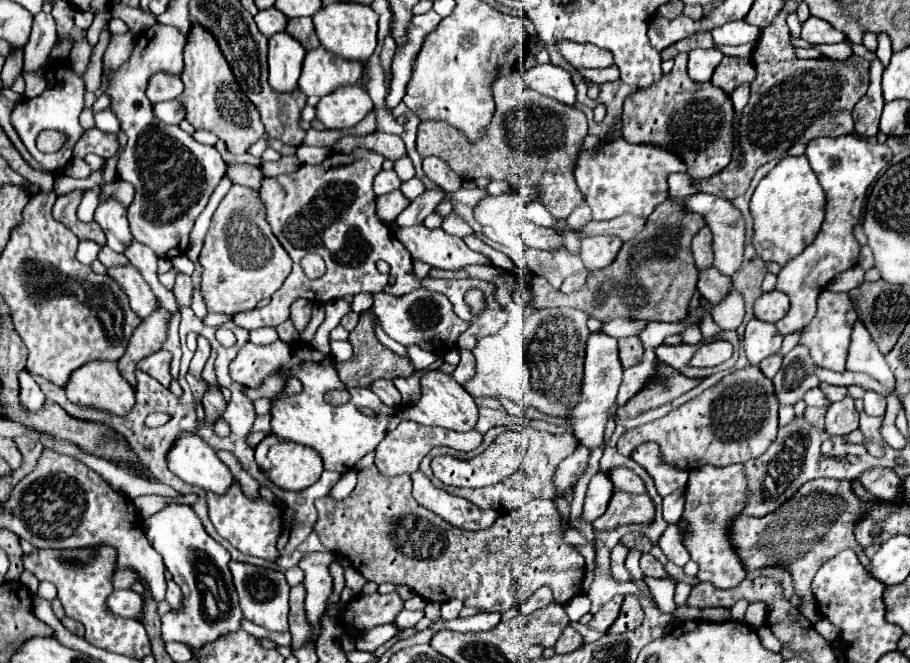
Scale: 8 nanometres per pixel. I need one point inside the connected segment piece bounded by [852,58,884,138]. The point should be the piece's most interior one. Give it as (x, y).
(866, 115)

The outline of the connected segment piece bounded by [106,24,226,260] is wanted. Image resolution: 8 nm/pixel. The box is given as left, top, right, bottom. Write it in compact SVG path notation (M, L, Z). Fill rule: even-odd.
M150 26L146 34L140 34L130 62L108 74L106 88L112 98L112 112L128 136L128 142L120 152L116 172L120 174L120 180L130 182L136 192L128 206L130 230L140 244L150 246L158 258L166 260L186 252L196 218L206 208L220 178L226 174L226 164L214 146L196 142L180 126L160 124L152 114L150 100L146 98L146 86L152 74L182 72L184 46L186 36L176 26Z

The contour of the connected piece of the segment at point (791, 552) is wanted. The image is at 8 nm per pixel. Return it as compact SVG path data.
M810 480L804 484L792 500L786 500L776 512L764 516L764 518L752 518L752 516L738 516L732 524L732 540L736 544L736 550L740 554L740 560L744 562L744 568L748 572L764 568L764 566L784 566L790 570L794 578L796 594L804 600L800 612L811 624L816 624L822 619L816 604L812 604L812 590L810 582L818 568L834 556L834 552L842 552L846 548L854 550L860 564L864 564L868 572L868 558L864 556L864 550L854 540L854 524L856 518L862 514L864 504L852 496L850 482L838 482L838 480Z

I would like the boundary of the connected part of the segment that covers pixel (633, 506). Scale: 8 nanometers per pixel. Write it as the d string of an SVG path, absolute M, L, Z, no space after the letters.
M614 490L606 512L592 522L594 530L614 530L624 524L650 524L654 504L646 494L628 494Z

